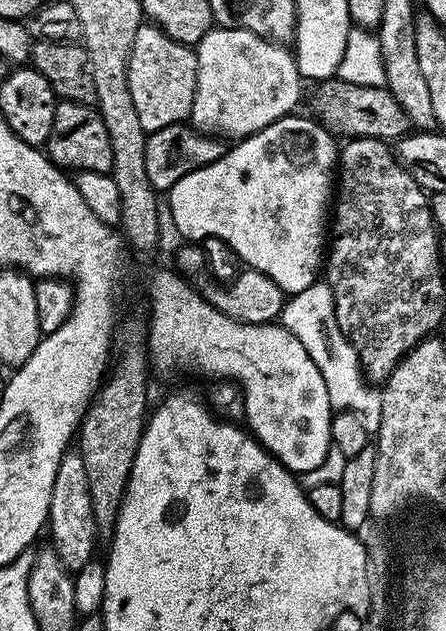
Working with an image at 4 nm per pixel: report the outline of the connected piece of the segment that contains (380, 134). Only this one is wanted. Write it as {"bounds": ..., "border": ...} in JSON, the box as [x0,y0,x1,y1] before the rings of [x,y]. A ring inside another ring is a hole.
{"bounds":[315,78,409,142],"border":[[[339,78],[322,80],[315,85],[315,119],[327,132],[339,134],[348,132],[349,137],[374,136],[385,142],[396,142],[409,131],[406,114],[398,106],[395,98],[388,93],[387,87],[371,88],[358,86]],[[393,140],[393,141],[392,141]]]}

